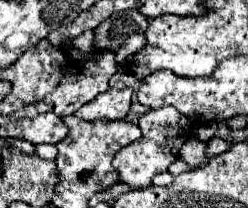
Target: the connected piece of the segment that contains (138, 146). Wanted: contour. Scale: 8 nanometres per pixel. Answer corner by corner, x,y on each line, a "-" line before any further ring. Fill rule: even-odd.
172,106
170,108
160,108
160,110
148,110
146,114
140,116
138,128
142,130
142,136
136,142
132,142
130,146
122,148
114,156
114,168
120,174
120,182
132,186
134,190
148,188
156,174
166,172
168,166
178,158
178,152
180,152
182,144
192,134
190,120
184,114
178,114
178,110
174,110
-
164,136
172,136
172,144

